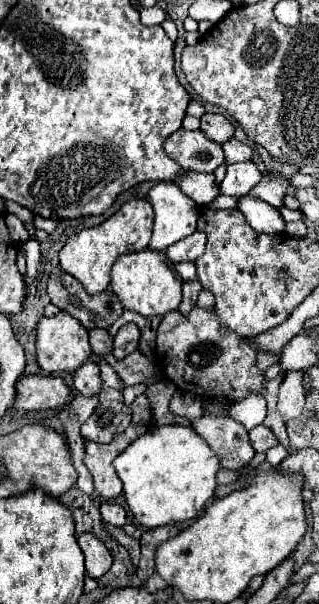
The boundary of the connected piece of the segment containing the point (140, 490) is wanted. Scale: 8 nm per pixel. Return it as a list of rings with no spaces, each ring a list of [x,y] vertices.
[[[160,426],[136,438],[114,460],[114,470],[124,482],[124,498],[136,522],[158,528],[196,518],[216,488],[218,456],[190,426]]]

